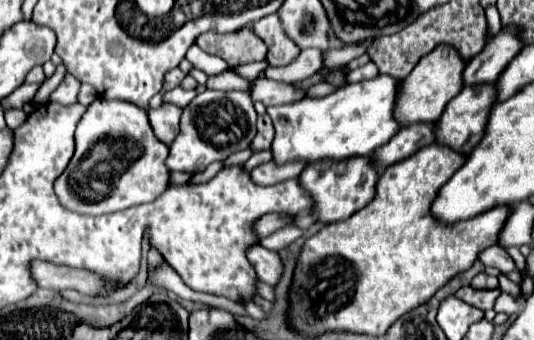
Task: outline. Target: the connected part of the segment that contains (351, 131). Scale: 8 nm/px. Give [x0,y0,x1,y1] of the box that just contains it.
[267,74,399,162]

